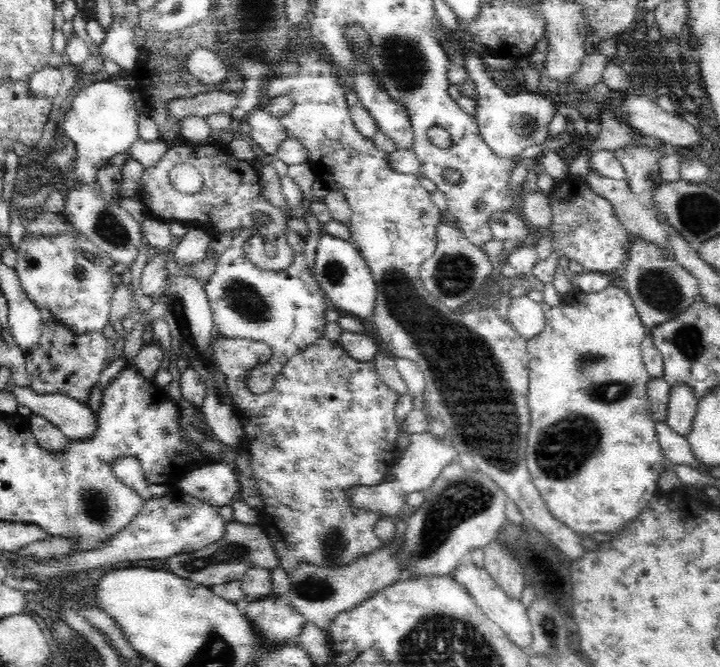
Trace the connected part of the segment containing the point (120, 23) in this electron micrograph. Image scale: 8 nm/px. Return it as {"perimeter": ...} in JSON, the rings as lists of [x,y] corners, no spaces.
{"perimeter":[[[126,19],[114,20],[100,45],[100,51],[122,69],[134,70],[138,60],[139,48],[134,45],[134,29]]]}

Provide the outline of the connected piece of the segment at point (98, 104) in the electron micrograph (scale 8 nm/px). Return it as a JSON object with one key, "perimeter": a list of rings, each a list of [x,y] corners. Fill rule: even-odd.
{"perimeter":[[[90,80],[76,91],[61,126],[64,134],[75,144],[75,181],[100,188],[96,174],[103,161],[128,151],[138,140],[138,116],[142,107],[135,105],[133,97],[130,91],[112,80]]]}

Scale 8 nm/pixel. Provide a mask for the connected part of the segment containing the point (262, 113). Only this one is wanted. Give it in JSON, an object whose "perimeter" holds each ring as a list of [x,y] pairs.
{"perimeter":[[[254,109],[246,117],[246,121],[251,126],[251,132],[247,136],[257,147],[258,152],[276,155],[280,143],[288,138],[281,120],[264,109]]]}

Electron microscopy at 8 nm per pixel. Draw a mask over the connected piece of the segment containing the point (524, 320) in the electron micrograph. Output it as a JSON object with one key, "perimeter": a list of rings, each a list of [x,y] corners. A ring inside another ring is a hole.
{"perimeter":[[[528,295],[512,298],[508,311],[509,323],[528,341],[542,332],[545,325],[545,313],[541,304],[534,302]]]}

